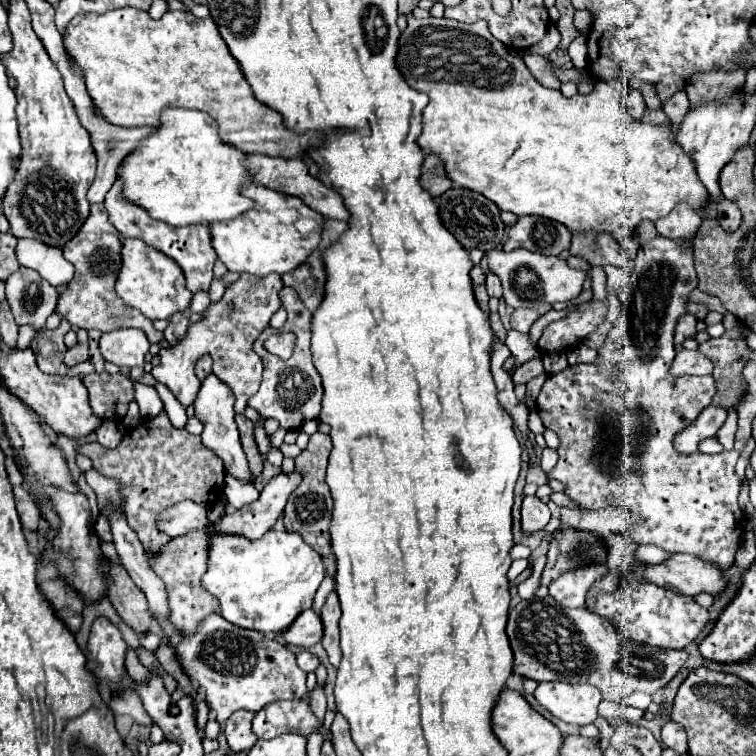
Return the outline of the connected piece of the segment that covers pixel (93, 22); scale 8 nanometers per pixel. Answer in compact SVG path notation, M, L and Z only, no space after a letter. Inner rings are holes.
M119 8L119 10L105 12L105 14L79 14L79 16L75 16L75 18L69 22L69 26L67 26L65 48L67 48L69 56L71 56L73 60L77 60L77 64L79 64L81 70L85 72L87 92L89 92L89 96L93 98L93 102L97 104L97 108L101 110L101 116L103 116L107 122L111 122L111 124L127 126L127 128L137 128L137 126L155 126L155 128L157 128L157 126L161 126L161 114L163 114L163 110L167 110L167 108L187 108L187 110L195 108L195 110L203 110L203 112L211 114L211 116L219 122L219 132L221 132L221 136L223 136L227 142L231 140L233 146L237 146L237 148L241 148L241 150L245 150L245 152L249 152L249 154L265 154L265 156L273 156L273 158L307 158L309 148L313 148L313 146L317 146L317 144L321 142L317 130L307 130L305 134L297 134L297 132L289 130L289 128L283 124L283 118L281 118L281 114L279 114L277 110L273 110L271 106L267 106L267 104L263 104L263 102L259 102L259 100L255 98L255 94L253 94L253 90L251 90L251 86L249 86L249 82L247 82L247 78L245 78L245 74L243 74L243 70L241 70L241 64L235 62L235 58L231 56L231 52L229 52L227 44L223 42L221 34L219 34L219 28L217 28L217 24L213 22L213 18L201 20L201 18L193 16L189 10L179 10L179 12L165 12L159 20L153 20L147 12L135 10L135 8Z

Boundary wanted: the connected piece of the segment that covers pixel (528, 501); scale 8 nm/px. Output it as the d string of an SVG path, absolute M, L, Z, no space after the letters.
M525 496L521 506L521 528L525 534L543 530L549 522L551 514L547 504L543 504L537 496Z

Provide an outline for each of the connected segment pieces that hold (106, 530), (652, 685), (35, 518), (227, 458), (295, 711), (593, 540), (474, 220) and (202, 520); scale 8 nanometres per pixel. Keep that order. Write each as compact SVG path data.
M99 516L99 518L97 518L97 522L95 522L95 532L97 532L97 536L99 536L101 540L111 542L111 528L109 528L109 522L107 522L105 516Z
M551 596L521 600L509 612L507 636L517 674L537 682L591 682L601 690L603 700L613 702L621 702L635 690L647 694L661 690L689 660L685 650L659 650L623 638L607 618L585 608L567 610Z
M21 484L19 486L13 486L13 494L15 494L17 512L19 512L19 518L21 518L23 528L37 530L39 528L39 522L41 522L41 512L39 512L37 502L33 500L33 496L27 490L23 490Z
M209 374L203 382L201 382L201 390L195 398L195 416L203 422L203 444L211 450L215 450L215 454L219 454L219 458L223 460L223 464L227 466L229 474L249 482L251 474L247 470L247 462L245 462L245 454L241 448L241 440L239 440L239 430L237 430L237 422L235 422L235 394L231 392L231 388L221 382L215 374Z
M279 700L263 706L253 720L253 732L259 740L271 740L285 732L297 732L309 736L319 722L311 712L307 700Z
M559 528L553 532L549 542L547 566L543 570L541 584L549 586L561 574L589 564L607 564L605 540L591 530Z
M453 186L439 196L439 216L443 226L457 238L465 250L479 248L483 252L493 250L503 240L503 222L499 218L499 208L485 196Z
M183 500L159 516L159 530L167 532L169 538L177 538L181 534L187 534L187 530L207 526L207 512L207 506L201 506L193 500Z

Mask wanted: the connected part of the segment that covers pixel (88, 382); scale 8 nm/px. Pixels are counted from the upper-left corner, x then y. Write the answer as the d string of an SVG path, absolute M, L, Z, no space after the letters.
M93 372L83 382L89 390L89 404L101 420L123 418L127 414L127 404L133 400L133 382L127 376Z

